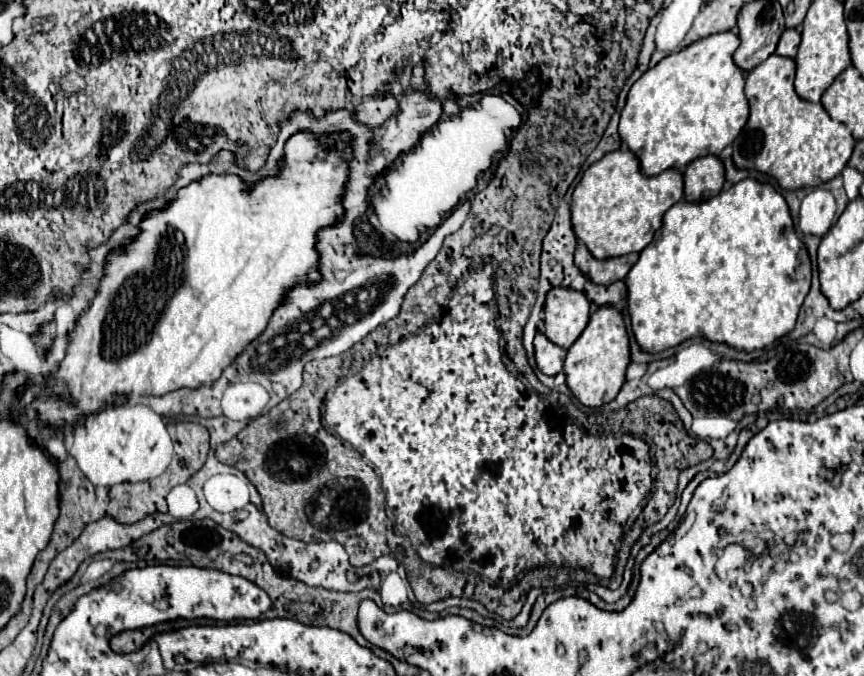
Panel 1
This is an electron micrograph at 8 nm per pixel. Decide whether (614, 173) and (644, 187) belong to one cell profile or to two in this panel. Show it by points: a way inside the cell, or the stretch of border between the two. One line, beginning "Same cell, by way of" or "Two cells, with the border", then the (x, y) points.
Same cell, by way of (631, 188)

